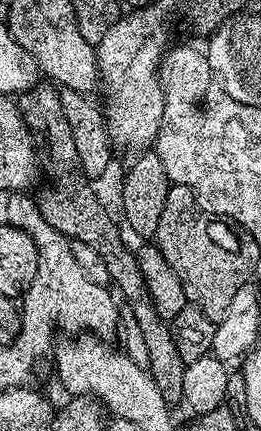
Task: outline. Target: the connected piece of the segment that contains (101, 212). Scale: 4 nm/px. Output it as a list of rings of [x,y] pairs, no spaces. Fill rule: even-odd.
[[[34,86],[20,96],[19,106],[21,115],[25,118],[25,124],[33,132],[38,140],[45,142],[43,147],[43,159],[49,162],[49,171],[57,178],[54,187],[46,189],[42,195],[36,196],[39,205],[39,213],[59,233],[66,235],[71,241],[83,241],[83,245],[91,245],[103,262],[107,264],[107,273],[110,280],[121,290],[121,295],[126,299],[127,310],[135,313],[135,321],[139,321],[139,329],[143,332],[143,338],[147,340],[147,353],[149,354],[149,375],[159,385],[159,393],[171,405],[182,402],[183,373],[186,363],[176,349],[175,339],[170,331],[170,324],[155,309],[151,297],[147,293],[147,281],[143,281],[143,273],[139,269],[134,248],[129,248],[121,240],[121,231],[117,228],[115,220],[109,216],[107,208],[101,204],[101,199],[85,183],[77,183],[73,176],[73,170],[78,170],[79,164],[75,153],[75,137],[71,137],[71,125],[67,125],[67,117],[63,117],[63,105],[61,96],[52,86]]]

